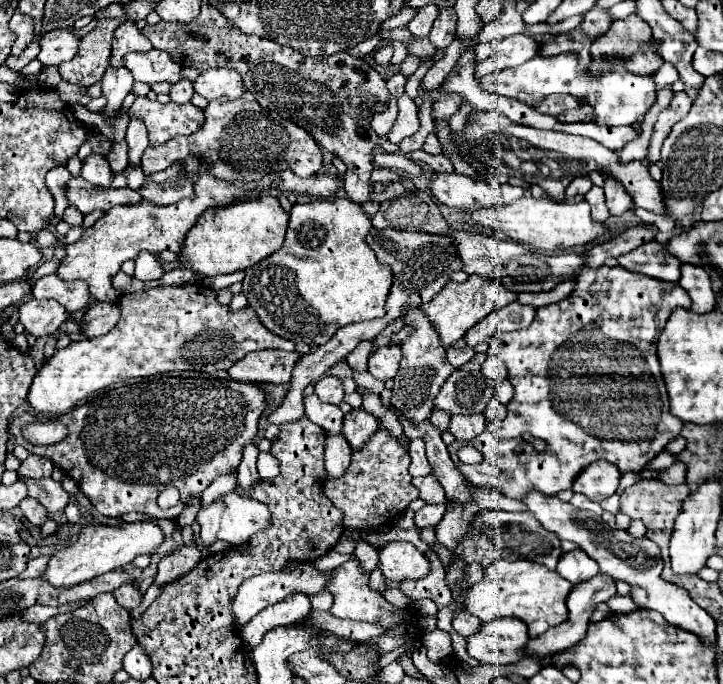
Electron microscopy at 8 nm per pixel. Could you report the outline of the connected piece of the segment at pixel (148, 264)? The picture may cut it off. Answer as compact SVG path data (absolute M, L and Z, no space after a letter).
M140 253L136 259L136 273L134 277L138 277L140 281L152 281L152 279L160 279L164 275L164 269L158 265L156 257L150 253Z

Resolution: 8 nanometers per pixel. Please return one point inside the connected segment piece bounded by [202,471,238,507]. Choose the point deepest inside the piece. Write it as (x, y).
(223, 483)

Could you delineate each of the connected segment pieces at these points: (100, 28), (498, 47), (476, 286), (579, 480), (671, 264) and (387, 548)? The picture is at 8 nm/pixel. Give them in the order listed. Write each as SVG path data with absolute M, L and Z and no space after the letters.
M102 17L98 25L82 37L80 51L72 61L66 61L58 67L62 81L68 81L72 85L90 87L98 83L108 69L108 57L112 53L112 37L118 25L122 25L128 17Z
M512 35L512 37L506 37L502 41L496 41L494 43L494 55L476 65L474 77L478 81L492 71L526 63L528 59L532 59L536 55L536 49L538 49L536 41L526 37L526 35Z
M470 275L464 283L454 283L450 281L450 285L446 285L428 305L424 305L424 313L430 317L430 321L434 323L434 327L440 333L440 339L444 343L444 347L452 347L452 343L460 337L464 337L464 333L474 327L480 319L484 319L490 311L500 309L508 303L512 303L518 295L510 289L506 289L502 285L502 281L498 279L484 279L480 275Z
M600 459L600 461L592 461L578 473L578 477L574 479L572 491L582 493L588 499L600 503L610 495L614 495L618 481L620 481L618 467Z
M652 239L648 243L642 243L638 249L620 255L618 263L624 269L630 269L634 273L644 273L650 275L654 279L662 279L662 281L672 281L676 283L680 279L680 261L666 253L666 249L662 249L662 245Z
M392 541L386 543L380 553L380 571L384 579L402 583L406 579L420 579L428 575L430 563L428 559L408 541Z

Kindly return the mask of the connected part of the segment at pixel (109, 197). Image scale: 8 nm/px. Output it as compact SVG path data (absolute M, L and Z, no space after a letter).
M70 177L66 183L66 199L80 213L88 215L92 211L108 211L116 205L134 205L142 201L138 191L132 189L102 189L98 185L90 185L84 177Z

